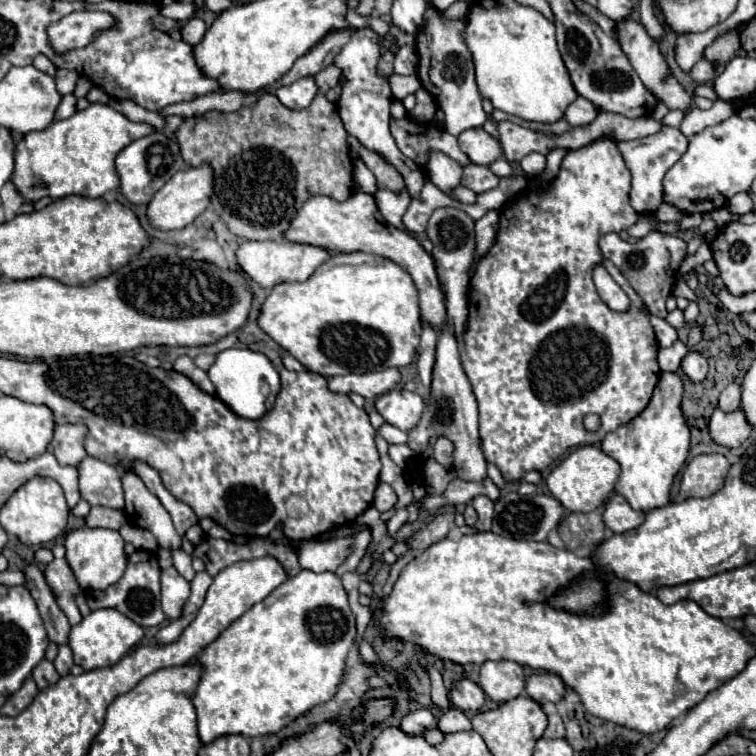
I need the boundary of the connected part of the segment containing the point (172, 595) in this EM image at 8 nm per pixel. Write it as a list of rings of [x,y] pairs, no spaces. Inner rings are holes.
[[[174,569],[162,571],[162,611],[168,619],[178,619],[186,599],[190,597],[190,583]]]

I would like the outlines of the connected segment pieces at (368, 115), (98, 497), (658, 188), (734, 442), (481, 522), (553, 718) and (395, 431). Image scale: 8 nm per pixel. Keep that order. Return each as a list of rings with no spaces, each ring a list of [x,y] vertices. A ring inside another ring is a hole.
[[[370,28],[356,29],[352,39],[338,51],[338,55],[334,57],[334,65],[342,71],[342,95],[338,99],[338,113],[344,123],[344,129],[356,139],[360,139],[360,143],[364,143],[364,147],[368,147],[370,151],[384,155],[384,159],[388,159],[402,173],[410,195],[416,197],[426,179],[422,169],[398,149],[394,137],[390,135],[392,91],[388,79],[382,77],[376,69],[380,57],[382,57],[380,37]]]
[[[86,457],[80,465],[80,493],[82,499],[86,499],[90,505],[102,505],[102,507],[112,507],[112,509],[124,509],[124,491],[122,491],[122,469],[116,469],[100,459]]]
[[[662,127],[656,135],[644,137],[644,139],[636,139],[636,141],[620,141],[616,143],[616,147],[620,149],[626,167],[632,173],[632,191],[630,191],[630,205],[644,215],[654,215],[656,209],[664,203],[664,187],[662,187],[662,179],[666,175],[666,171],[686,153],[688,149],[688,139],[682,135],[682,131],[678,127]]]
[[[716,407],[710,417],[710,435],[724,447],[740,447],[750,437],[752,429],[754,427],[748,423],[742,409],[724,413],[720,407]]]
[[[478,495],[472,499],[472,505],[478,513],[478,521],[474,523],[476,531],[490,531],[492,517],[494,517],[494,503],[486,495]]]
[[[558,713],[554,715],[548,715],[548,727],[544,731],[544,737],[546,739],[558,739],[558,737],[564,737],[566,735],[566,729],[564,729],[564,723],[560,719]]]
[[[384,423],[384,425],[378,429],[378,433],[380,433],[388,443],[406,443],[406,433],[400,431],[398,427],[388,425],[388,423]]]

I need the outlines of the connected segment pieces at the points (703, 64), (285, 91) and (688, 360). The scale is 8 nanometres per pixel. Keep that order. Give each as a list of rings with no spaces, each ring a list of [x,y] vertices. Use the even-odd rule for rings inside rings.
[[[702,59],[700,63],[696,63],[696,65],[692,67],[690,77],[692,77],[696,83],[700,83],[700,85],[702,85],[702,83],[712,83],[714,77],[716,77],[716,67],[714,67],[710,61]]]
[[[302,77],[290,85],[282,85],[276,89],[276,97],[288,109],[304,109],[316,95],[316,83],[312,77]]]
[[[692,351],[692,353],[688,353],[688,355],[682,359],[682,371],[684,371],[694,383],[698,383],[698,381],[702,381],[702,379],[706,377],[706,373],[708,373],[708,363],[706,363],[706,359],[704,359],[700,353]]]

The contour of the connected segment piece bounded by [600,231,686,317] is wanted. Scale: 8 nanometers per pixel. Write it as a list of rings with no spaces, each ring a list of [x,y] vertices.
[[[652,231],[638,241],[624,241],[618,233],[608,233],[600,239],[600,249],[604,253],[604,259],[612,261],[634,287],[634,291],[644,299],[650,313],[656,317],[666,317],[666,297],[672,295],[676,283],[676,269],[686,257],[686,243],[676,235],[666,235],[660,231]]]

